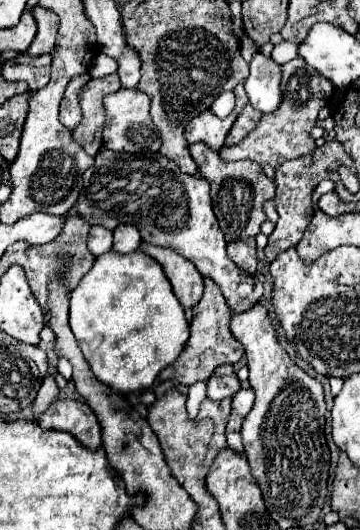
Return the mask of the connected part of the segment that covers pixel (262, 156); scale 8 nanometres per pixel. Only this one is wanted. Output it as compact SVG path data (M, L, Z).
M295 57L289 63L281 65L281 75L283 75L283 83L281 83L283 99L281 99L279 109L263 115L261 121L257 123L257 127L241 143L237 143L233 147L223 145L219 149L219 153L221 153L221 157L225 157L225 161L249 159L249 161L257 161L259 165L273 163L273 167L277 169L281 163L303 157L315 149L315 141L309 137L309 129L313 127L319 109L323 109L327 99L333 95L335 87L329 81L325 81L323 77L319 77L313 71L313 67L305 65L305 61L301 57Z

